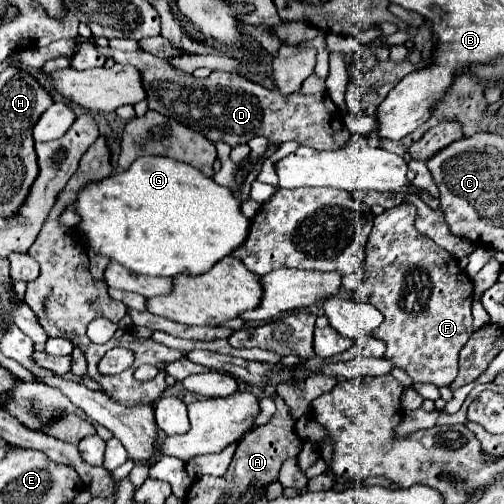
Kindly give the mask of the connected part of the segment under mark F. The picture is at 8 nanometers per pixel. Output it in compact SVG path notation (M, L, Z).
M408 203L374 217L356 299L374 305L384 315L372 337L386 343L386 359L404 369L414 381L428 381L442 387L456 379L458 353L474 333L474 285L454 255L416 231L414 219L416 207Z

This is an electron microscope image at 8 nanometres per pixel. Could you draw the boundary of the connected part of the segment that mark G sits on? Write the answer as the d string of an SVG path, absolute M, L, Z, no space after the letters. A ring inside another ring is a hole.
M140 157L128 171L84 187L78 193L76 211L82 217L76 231L88 249L142 275L208 273L216 261L244 243L250 227L232 189L168 157Z

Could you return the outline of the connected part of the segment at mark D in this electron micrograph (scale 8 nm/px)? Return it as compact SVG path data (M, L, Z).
M134 51L132 59L118 55L118 63L132 63L140 75L146 91L148 107L172 117L180 123L186 123L192 129L204 133L210 141L224 139L230 145L246 143L254 135L270 139L270 145L280 145L284 141L296 141L318 151L334 151L348 143L350 131L344 125L344 115L338 109L338 129L334 129L336 105L328 93L300 95L292 93L282 97L276 91L270 91L258 83L252 83L236 73L212 71L206 79L196 79L190 73L176 69L166 59L158 59L144 51Z

